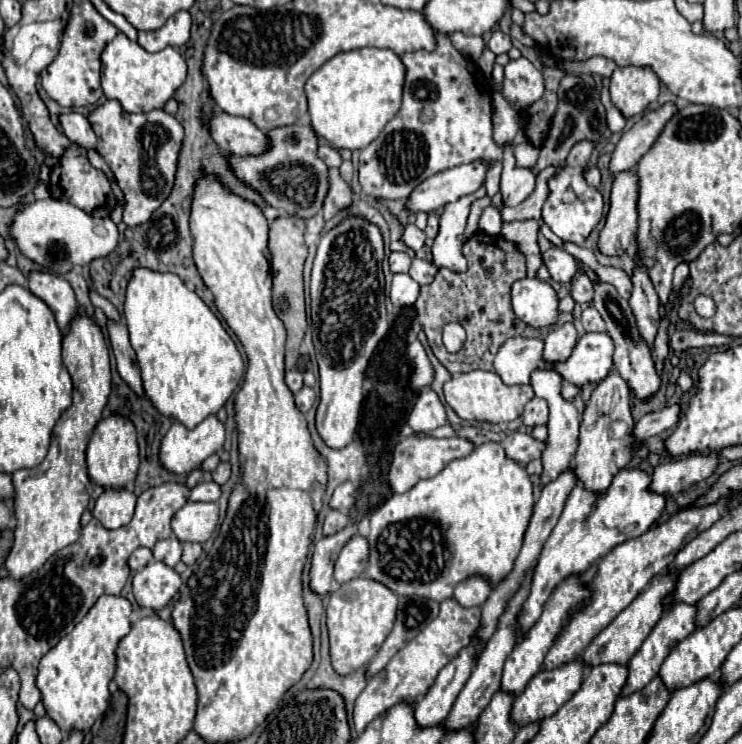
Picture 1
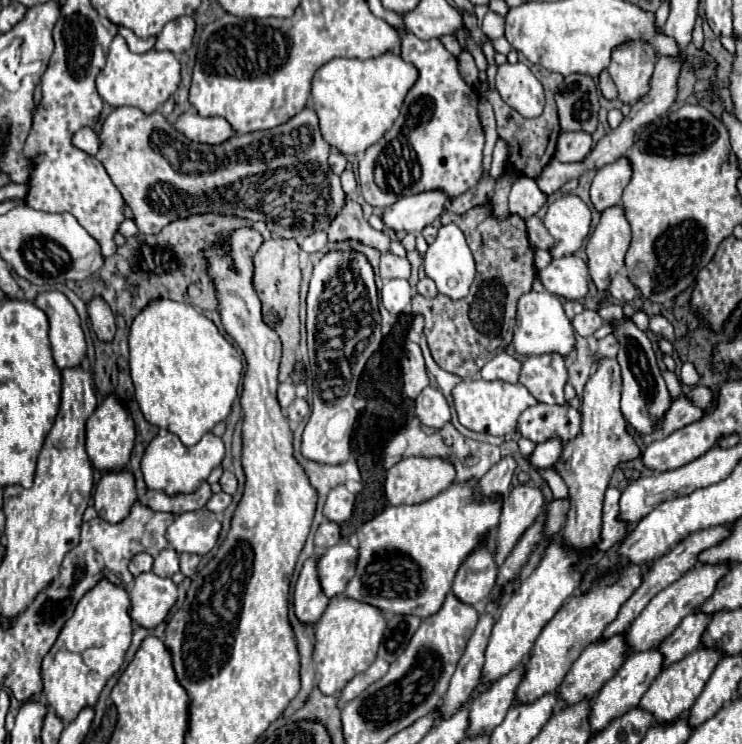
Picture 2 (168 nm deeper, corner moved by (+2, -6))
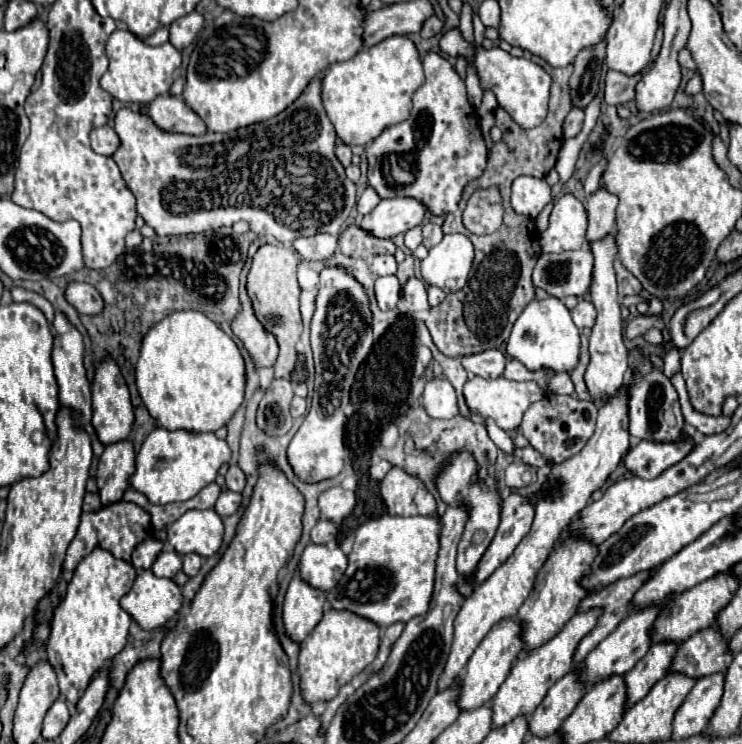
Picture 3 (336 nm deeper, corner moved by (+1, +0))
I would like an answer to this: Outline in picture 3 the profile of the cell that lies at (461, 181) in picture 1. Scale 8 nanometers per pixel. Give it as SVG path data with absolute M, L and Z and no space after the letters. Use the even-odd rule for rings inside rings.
M395 197L381 199L381 203L363 217L361 227L375 237L391 239L399 233L405 233L417 225L421 225L427 207L411 197Z

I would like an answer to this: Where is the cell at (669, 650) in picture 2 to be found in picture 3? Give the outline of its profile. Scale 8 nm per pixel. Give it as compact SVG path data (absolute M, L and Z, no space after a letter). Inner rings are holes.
M659 641L649 647L647 655L639 659L639 663L625 675L627 683L627 709L629 705L635 705L647 691L671 669L671 663L675 659L675 651L679 649L679 643L671 641Z

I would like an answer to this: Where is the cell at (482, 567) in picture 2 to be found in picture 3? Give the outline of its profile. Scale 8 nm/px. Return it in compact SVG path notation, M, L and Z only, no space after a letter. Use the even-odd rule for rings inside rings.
M459 453L459 455L453 455L453 459L449 461L449 467L445 467L437 477L439 495L447 505L469 505L471 507L469 521L467 521L465 533L457 549L457 571L461 579L471 579L471 571L475 571L475 563L479 563L479 559L483 557L483 551L487 551L499 527L499 493L495 487L489 487L487 483L477 481L475 473L477 469L475 469L473 457L469 453Z

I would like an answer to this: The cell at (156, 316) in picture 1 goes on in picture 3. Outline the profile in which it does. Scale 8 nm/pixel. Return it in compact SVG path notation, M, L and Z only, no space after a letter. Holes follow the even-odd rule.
M173 311L153 327L149 327L147 335L141 341L139 361L135 365L135 383L137 391L149 411L149 415L157 421L159 427L171 431L217 431L227 425L231 415L243 403L245 393L245 363L239 353L235 341L223 333L223 329L213 323L207 315L199 311Z

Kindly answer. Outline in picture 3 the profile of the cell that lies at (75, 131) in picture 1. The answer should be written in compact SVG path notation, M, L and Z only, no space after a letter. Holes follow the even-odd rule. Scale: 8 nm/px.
M109 125L95 127L91 131L91 149L95 153L99 153L99 155L113 155L117 147L119 147L119 137Z

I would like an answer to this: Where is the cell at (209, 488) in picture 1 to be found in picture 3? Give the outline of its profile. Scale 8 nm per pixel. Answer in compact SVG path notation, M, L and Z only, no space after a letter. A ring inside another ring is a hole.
M221 491L217 503L215 503L215 511L223 517L223 515L231 515L237 511L241 503L241 493L235 493L235 491Z

